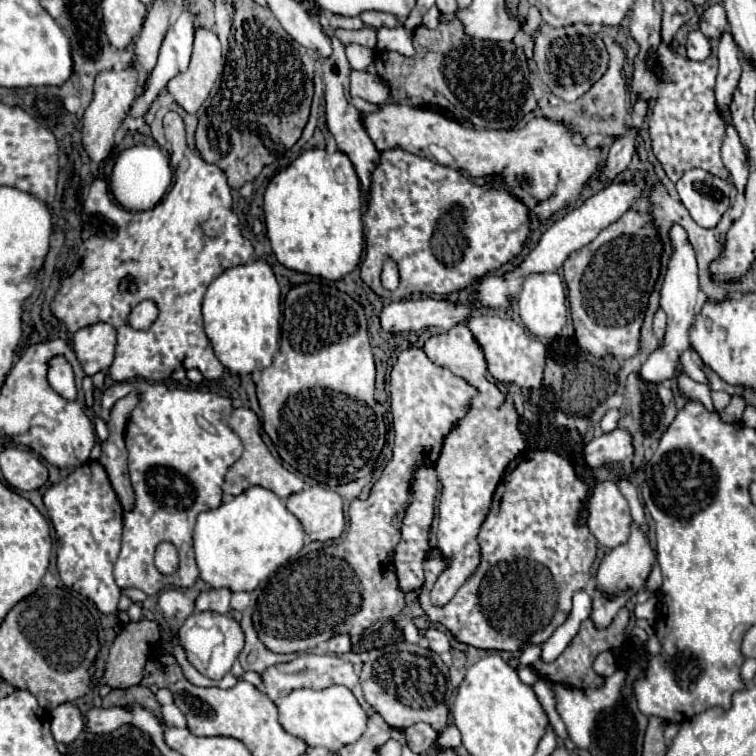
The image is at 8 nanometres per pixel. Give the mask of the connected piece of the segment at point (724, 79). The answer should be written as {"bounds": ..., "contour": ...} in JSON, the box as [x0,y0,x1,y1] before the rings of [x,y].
{"bounds":[715,32,741,122],"contour":[[[725,32],[719,40],[717,58],[719,58],[719,74],[717,74],[717,86],[715,86],[715,100],[723,118],[731,122],[729,106],[731,106],[731,96],[741,78],[741,64],[739,64],[739,48],[733,42],[733,36],[729,32]]]}

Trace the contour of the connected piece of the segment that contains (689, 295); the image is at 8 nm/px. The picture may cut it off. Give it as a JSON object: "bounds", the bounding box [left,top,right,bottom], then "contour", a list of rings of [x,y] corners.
{"bounds":[639,226,699,384],"contour":[[[673,226],[669,234],[671,234],[675,252],[671,256],[663,286],[661,286],[661,308],[667,314],[667,332],[665,332],[663,342],[657,346],[657,350],[647,358],[647,362],[639,370],[643,381],[657,384],[677,376],[679,356],[683,354],[683,350],[689,348],[689,328],[695,322],[695,306],[697,306],[697,294],[699,294],[697,262],[695,262],[695,252],[687,240],[687,232],[681,226]]]}

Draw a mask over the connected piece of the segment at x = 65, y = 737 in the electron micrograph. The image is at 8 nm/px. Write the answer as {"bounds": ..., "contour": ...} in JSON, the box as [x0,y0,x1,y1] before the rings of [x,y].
{"bounds":[51,702,83,744],"contour":[[[65,702],[51,712],[51,732],[55,736],[55,742],[71,744],[83,732],[83,726],[83,714],[71,702]]]}

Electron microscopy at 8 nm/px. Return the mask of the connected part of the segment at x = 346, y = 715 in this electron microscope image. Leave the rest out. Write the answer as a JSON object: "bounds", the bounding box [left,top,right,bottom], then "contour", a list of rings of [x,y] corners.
{"bounds":[277,686,367,750],"contour":[[[329,686],[325,690],[295,690],[277,700],[281,726],[301,738],[307,746],[323,746],[327,750],[339,750],[345,744],[353,744],[367,728],[367,714],[359,706],[353,692],[345,686]]]}

